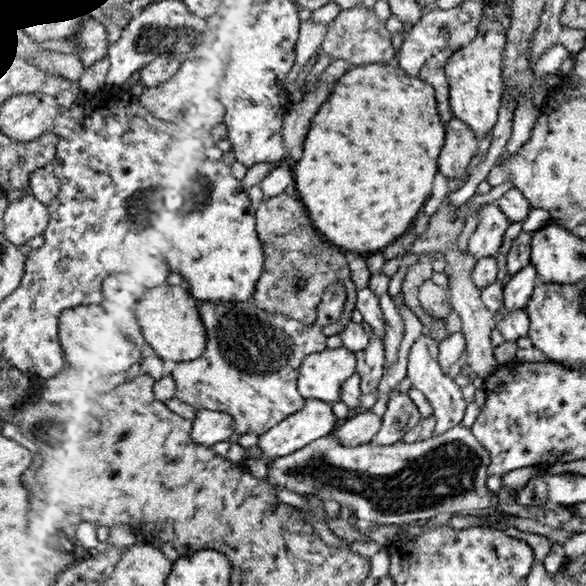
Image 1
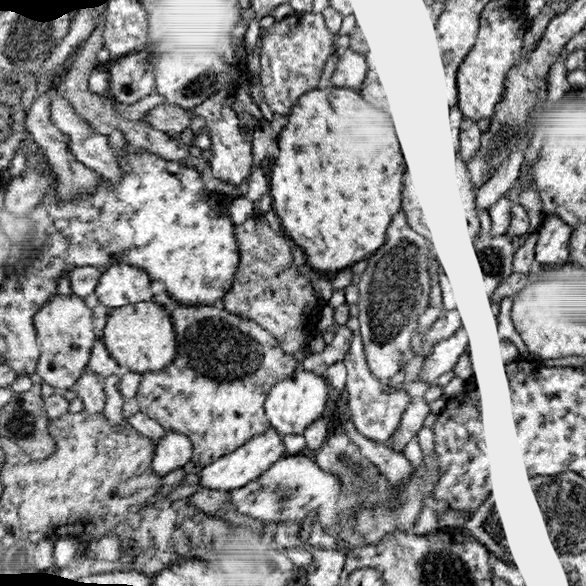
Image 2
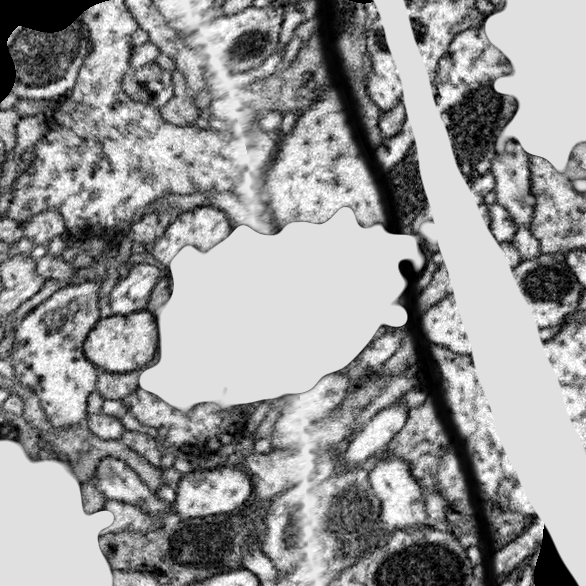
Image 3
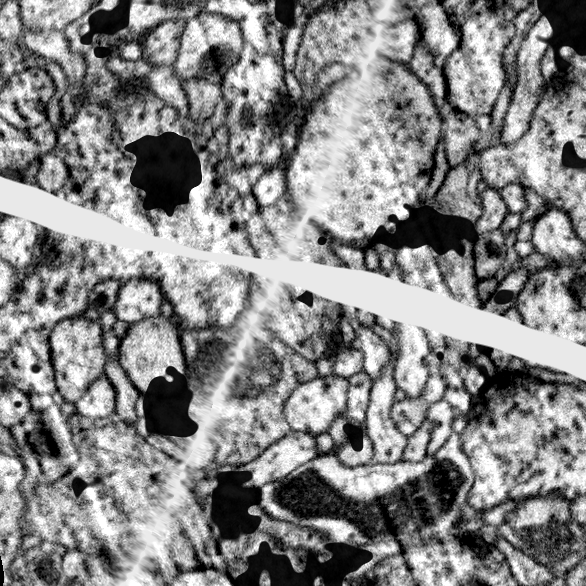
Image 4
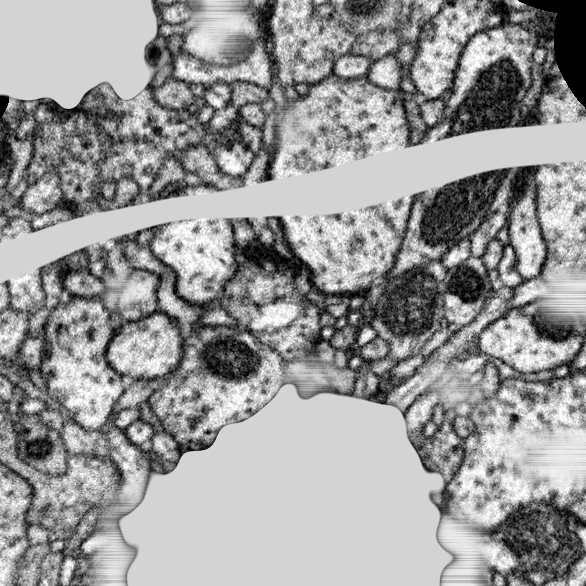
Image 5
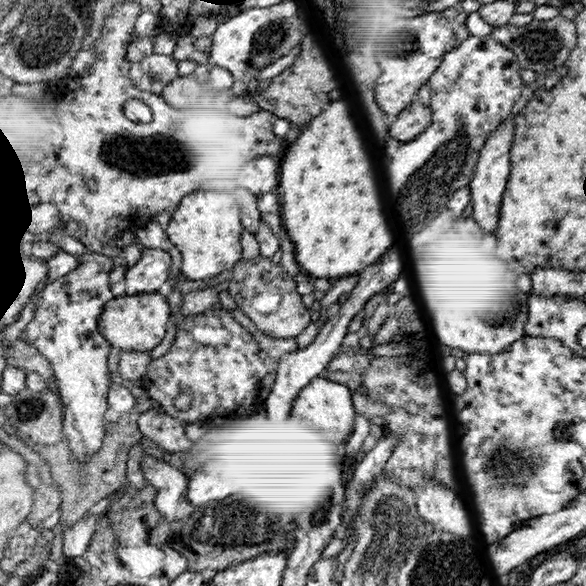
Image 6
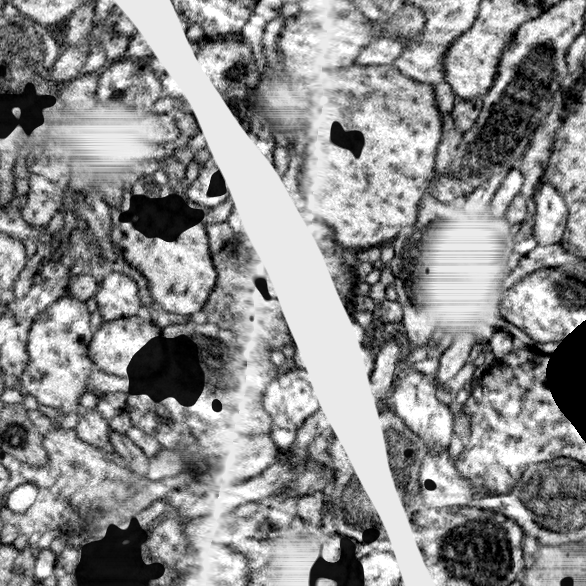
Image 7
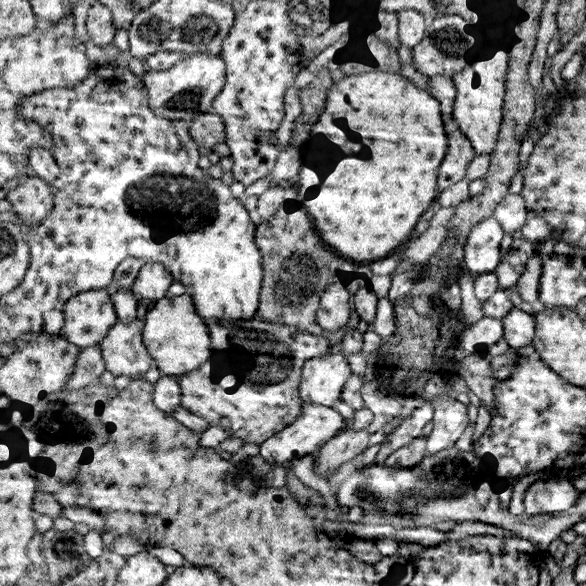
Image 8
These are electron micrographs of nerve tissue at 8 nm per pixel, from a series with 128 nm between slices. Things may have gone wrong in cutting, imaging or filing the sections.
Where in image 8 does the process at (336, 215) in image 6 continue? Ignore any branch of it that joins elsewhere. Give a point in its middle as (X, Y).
(372, 167)

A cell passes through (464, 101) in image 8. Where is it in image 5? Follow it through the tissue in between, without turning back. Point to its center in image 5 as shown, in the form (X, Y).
(467, 11)

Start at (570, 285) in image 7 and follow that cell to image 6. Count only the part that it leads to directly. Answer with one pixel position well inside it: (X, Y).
(488, 322)

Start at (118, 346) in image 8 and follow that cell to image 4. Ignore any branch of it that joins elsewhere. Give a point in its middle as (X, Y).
(102, 403)

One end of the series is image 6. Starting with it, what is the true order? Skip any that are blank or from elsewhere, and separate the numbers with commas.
6, 3, 5, 7, 2, 4, 1, 8

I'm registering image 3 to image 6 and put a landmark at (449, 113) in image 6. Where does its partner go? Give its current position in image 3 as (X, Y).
(456, 97)

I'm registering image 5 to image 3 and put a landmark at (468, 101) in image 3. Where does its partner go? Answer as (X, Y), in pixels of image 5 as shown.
(477, 97)

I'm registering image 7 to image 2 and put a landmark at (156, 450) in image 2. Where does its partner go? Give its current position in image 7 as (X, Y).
(159, 460)

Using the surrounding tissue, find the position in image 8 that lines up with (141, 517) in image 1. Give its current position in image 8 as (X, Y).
(138, 527)

